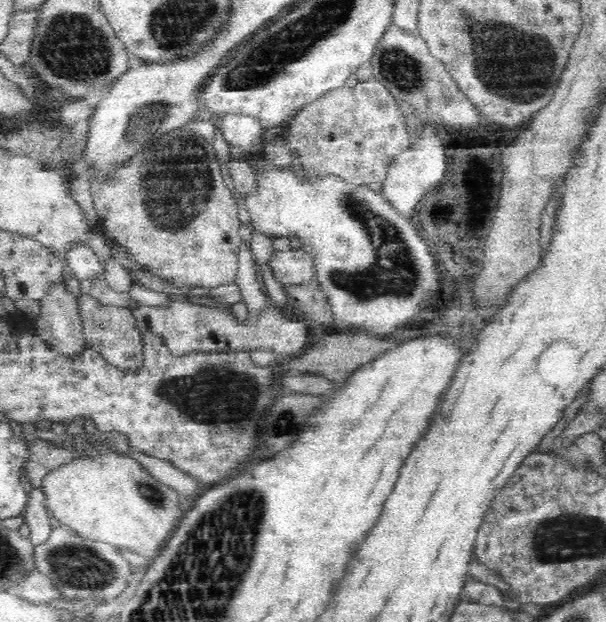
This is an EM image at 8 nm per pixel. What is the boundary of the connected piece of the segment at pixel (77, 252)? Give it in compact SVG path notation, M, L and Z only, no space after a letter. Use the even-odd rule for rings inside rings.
M79 240L75 242L66 253L64 265L72 270L72 277L78 280L96 280L103 278L104 266L89 243Z

